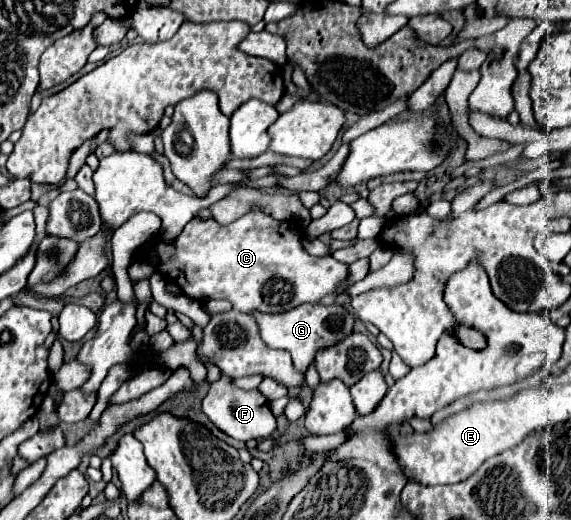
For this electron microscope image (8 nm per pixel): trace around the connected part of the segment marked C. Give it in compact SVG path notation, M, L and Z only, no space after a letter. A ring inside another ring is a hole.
M257 210L229 226L219 226L215 220L191 220L173 244L157 240L149 258L157 272L181 284L185 296L199 302L225 298L235 310L245 314L257 310L279 314L305 302L321 302L327 294L335 294L337 286L347 278L347 264L331 256L309 256L301 248L297 222L269 220L269 216Z

